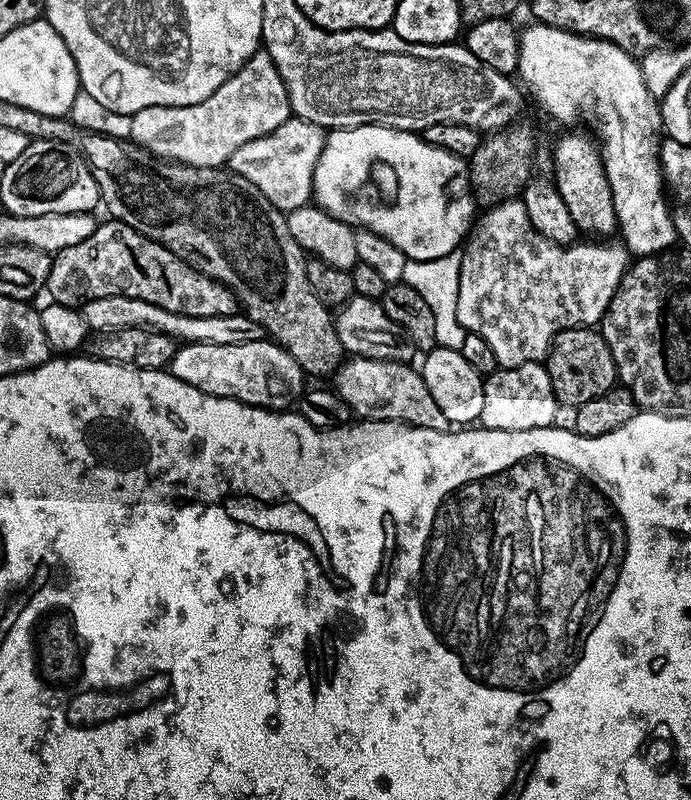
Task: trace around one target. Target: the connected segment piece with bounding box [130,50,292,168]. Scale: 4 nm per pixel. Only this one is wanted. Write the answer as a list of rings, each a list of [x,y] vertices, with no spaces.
[[[257,50],[243,68],[239,68],[229,80],[218,86],[218,90],[214,90],[210,98],[194,106],[150,106],[146,110],[133,112],[130,138],[134,143],[141,144],[147,152],[152,152],[163,160],[176,160],[180,164],[199,168],[218,168],[227,165],[228,159],[240,146],[246,146],[246,142],[278,130],[278,126],[282,126],[282,122],[286,122],[291,116],[292,107],[282,74],[276,69],[268,52]]]

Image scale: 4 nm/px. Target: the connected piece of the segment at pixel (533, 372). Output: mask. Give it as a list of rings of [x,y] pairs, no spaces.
[[[526,362],[513,368],[497,367],[484,380],[483,407],[479,423],[490,430],[534,430],[550,428],[557,423],[556,408],[558,401],[554,394],[554,386],[550,386],[550,374],[547,367],[540,362]]]

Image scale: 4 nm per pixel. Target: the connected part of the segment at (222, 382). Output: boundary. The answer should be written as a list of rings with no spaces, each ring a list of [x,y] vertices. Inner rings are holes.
[[[271,338],[234,346],[181,343],[172,359],[170,371],[174,378],[211,396],[269,410],[291,409],[306,388],[306,373],[285,348]]]

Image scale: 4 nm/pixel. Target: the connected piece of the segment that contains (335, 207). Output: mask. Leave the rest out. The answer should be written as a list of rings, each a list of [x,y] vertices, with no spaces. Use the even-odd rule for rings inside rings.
[[[363,124],[353,128],[334,128],[324,137],[324,149],[318,158],[318,166],[314,166],[312,179],[312,200],[317,208],[326,210],[334,218],[352,225],[359,230],[365,228],[374,234],[382,234],[386,242],[394,242],[398,250],[409,260],[434,260],[451,257],[463,245],[467,235],[472,231],[472,225],[478,216],[478,205],[472,197],[472,183],[468,177],[468,160],[462,156],[450,154],[450,150],[442,150],[424,140],[423,135],[415,132],[404,132],[401,128],[388,128],[384,124]]]

